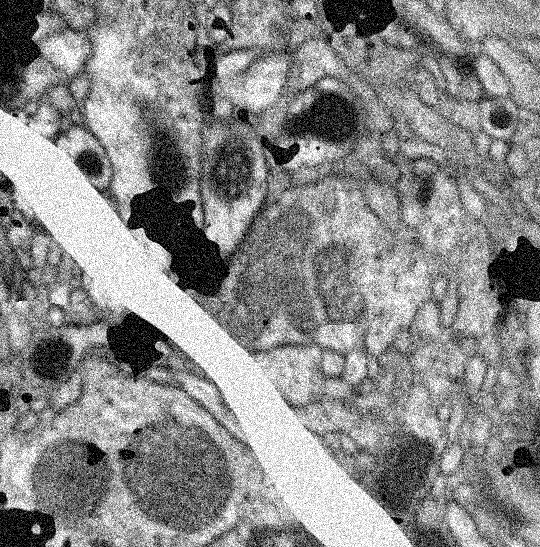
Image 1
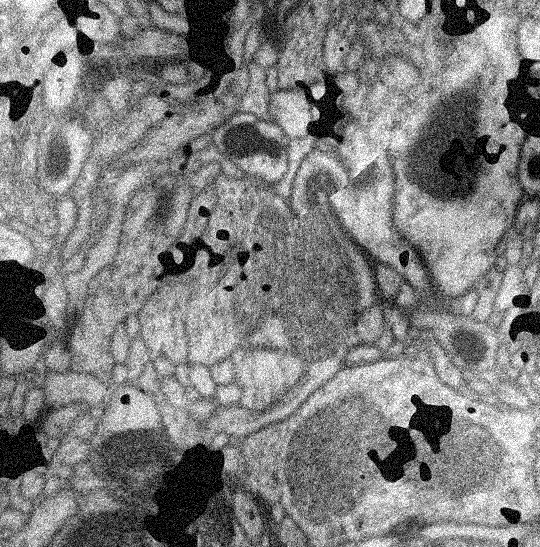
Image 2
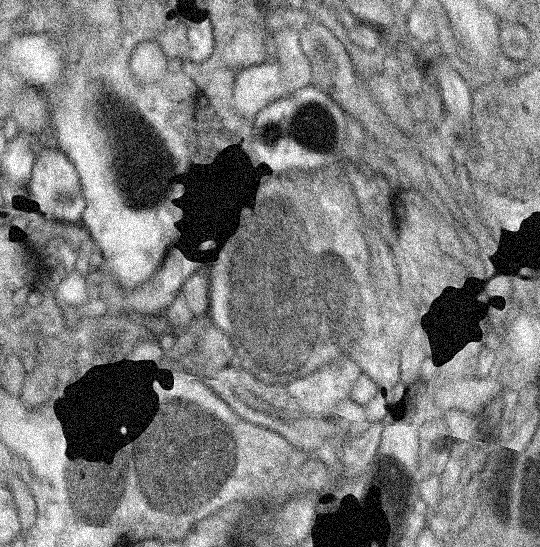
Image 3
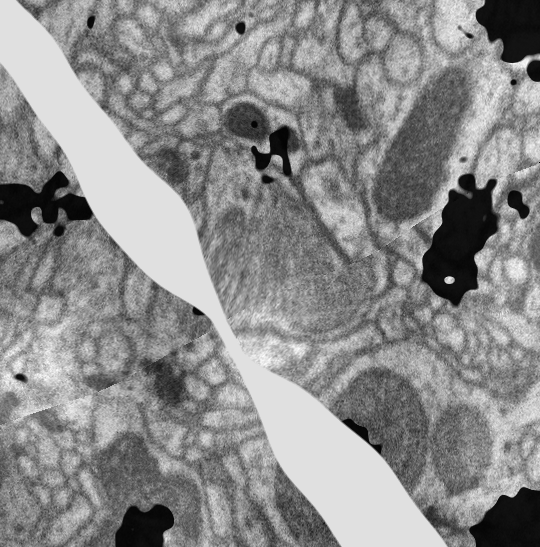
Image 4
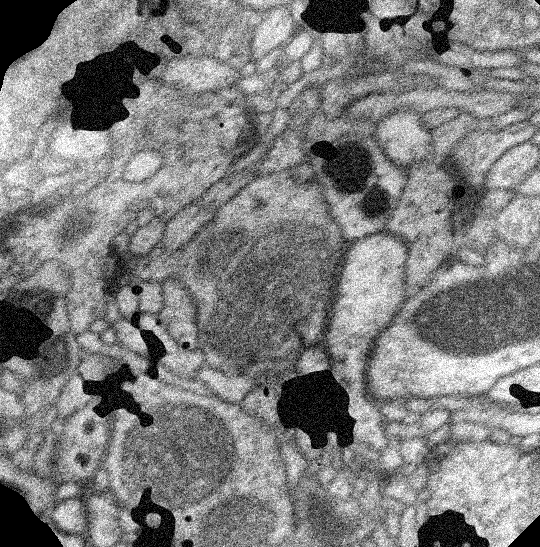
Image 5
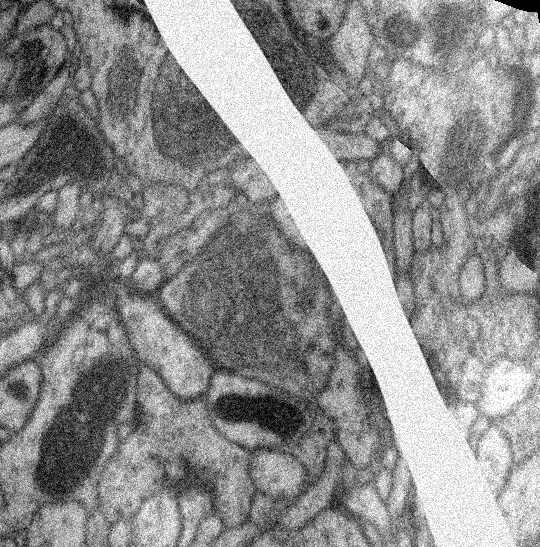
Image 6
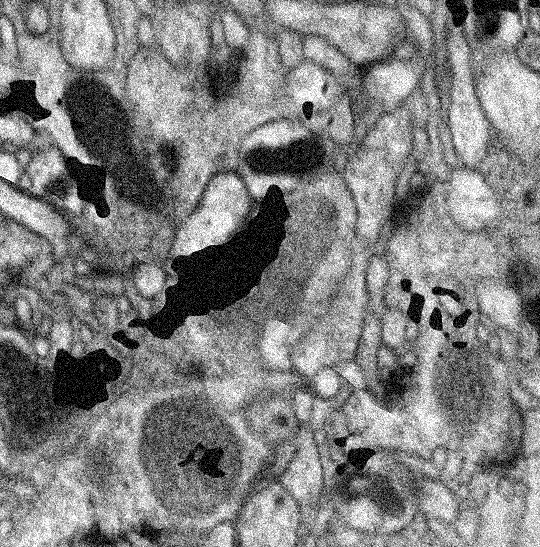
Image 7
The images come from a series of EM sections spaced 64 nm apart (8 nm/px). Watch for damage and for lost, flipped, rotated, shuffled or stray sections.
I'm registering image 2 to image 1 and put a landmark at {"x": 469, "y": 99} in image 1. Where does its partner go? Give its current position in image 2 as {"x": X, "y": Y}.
{"x": 94, "y": 119}

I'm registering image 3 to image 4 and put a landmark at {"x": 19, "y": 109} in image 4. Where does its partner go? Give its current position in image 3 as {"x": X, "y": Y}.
{"x": 480, "y": 83}

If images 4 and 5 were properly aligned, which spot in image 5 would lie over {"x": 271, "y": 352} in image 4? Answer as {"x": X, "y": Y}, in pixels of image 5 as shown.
{"x": 180, "y": 327}

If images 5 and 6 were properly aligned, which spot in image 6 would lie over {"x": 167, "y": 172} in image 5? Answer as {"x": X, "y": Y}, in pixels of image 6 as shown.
{"x": 451, "y": 293}

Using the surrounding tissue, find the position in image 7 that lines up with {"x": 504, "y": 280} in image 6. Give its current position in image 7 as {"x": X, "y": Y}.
{"x": 484, "y": 297}

